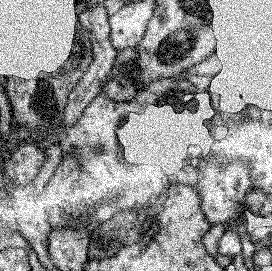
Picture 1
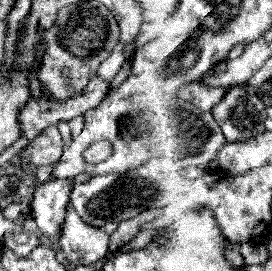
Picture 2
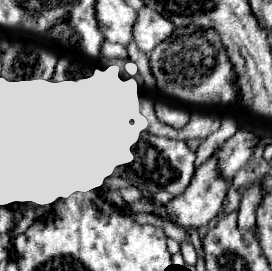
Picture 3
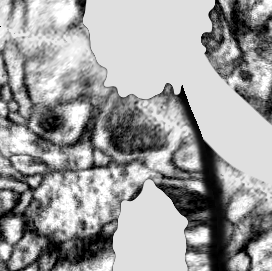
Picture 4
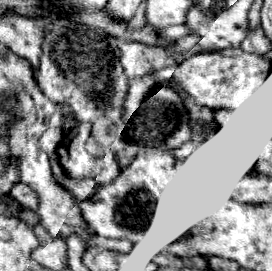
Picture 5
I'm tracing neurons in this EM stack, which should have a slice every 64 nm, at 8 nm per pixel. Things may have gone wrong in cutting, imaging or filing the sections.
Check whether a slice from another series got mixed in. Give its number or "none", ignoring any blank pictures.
none

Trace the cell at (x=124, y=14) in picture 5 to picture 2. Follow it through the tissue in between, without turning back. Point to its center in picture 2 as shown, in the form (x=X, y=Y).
(x=119, y=0)

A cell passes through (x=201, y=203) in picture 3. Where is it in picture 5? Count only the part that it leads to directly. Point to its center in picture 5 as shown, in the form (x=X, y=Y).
(x=2, y=75)

